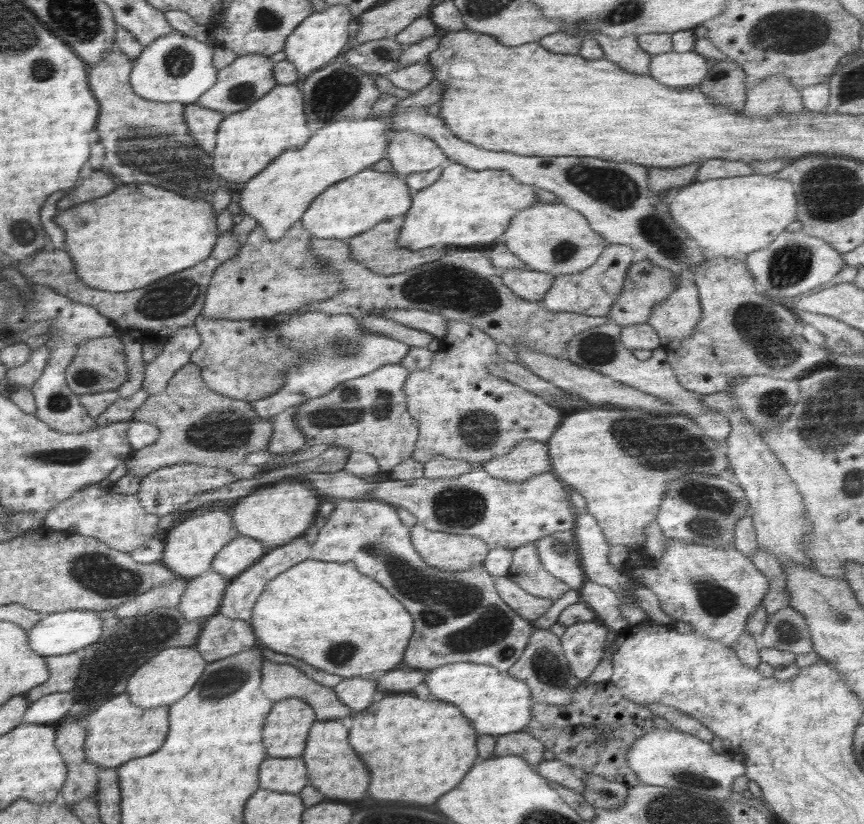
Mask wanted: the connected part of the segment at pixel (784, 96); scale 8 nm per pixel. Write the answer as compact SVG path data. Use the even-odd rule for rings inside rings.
M782 75L752 81L747 89L744 114L770 117L776 113L801 113L801 92Z

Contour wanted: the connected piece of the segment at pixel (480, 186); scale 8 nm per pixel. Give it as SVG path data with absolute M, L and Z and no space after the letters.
M451 163L435 184L411 194L412 205L403 216L396 243L400 247L420 250L438 243L467 248L497 242L518 212L539 203L538 189L517 182L506 171L478 171Z

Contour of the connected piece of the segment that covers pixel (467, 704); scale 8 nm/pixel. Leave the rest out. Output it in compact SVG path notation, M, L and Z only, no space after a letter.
M458 662L456 664L447 664L446 666L429 669L428 677L424 684L429 688L430 694L436 696L438 700L446 700L446 702L456 704L462 710L462 714L468 716L472 727L474 727L478 735L488 734L500 736L510 734L511 732L522 731L530 724L530 720L532 720L532 706L534 702L531 698L528 684L508 674L502 674L498 672L496 667L488 664Z

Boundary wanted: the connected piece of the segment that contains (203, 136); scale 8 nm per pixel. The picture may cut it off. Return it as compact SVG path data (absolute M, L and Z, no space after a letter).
M186 103L184 106L184 123L188 125L188 133L197 141L199 148L211 154L216 147L218 126L226 115L220 111L204 108L198 103Z

